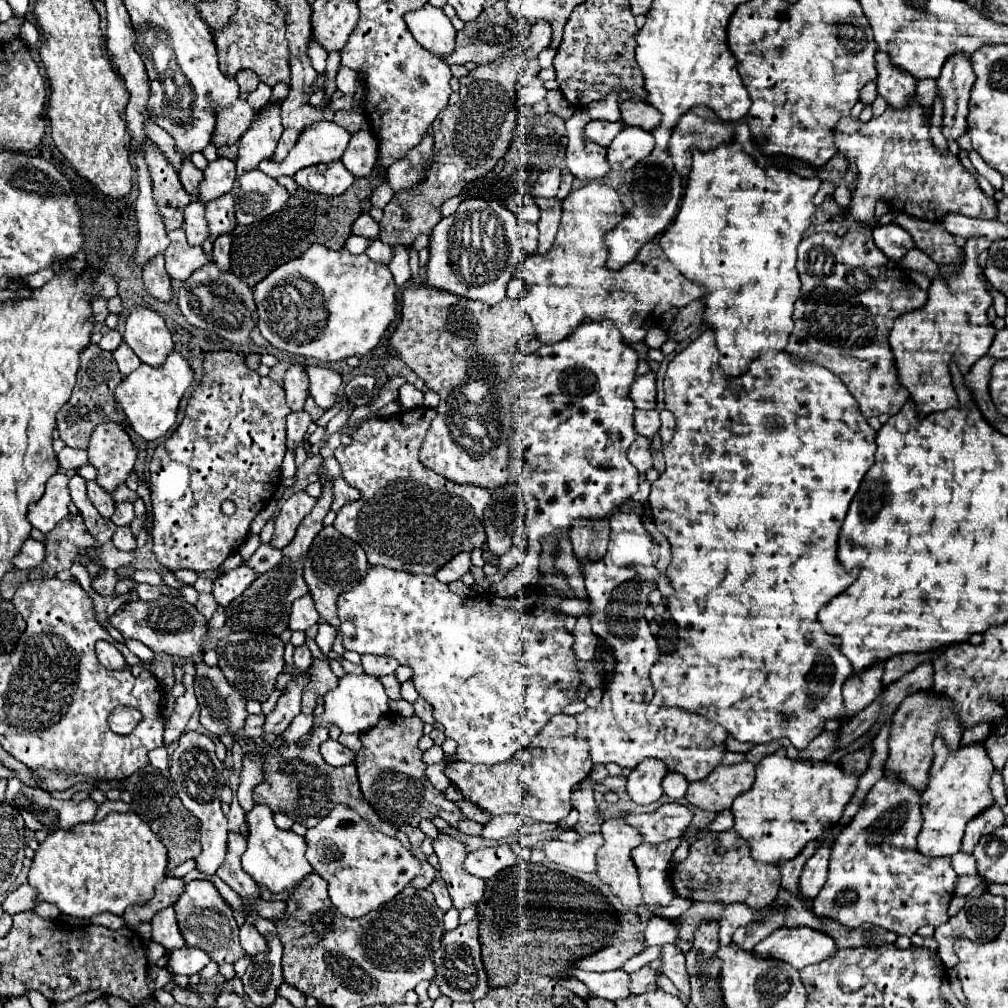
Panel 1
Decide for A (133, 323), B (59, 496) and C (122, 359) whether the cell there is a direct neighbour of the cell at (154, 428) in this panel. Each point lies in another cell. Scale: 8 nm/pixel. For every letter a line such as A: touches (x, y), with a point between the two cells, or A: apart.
A: touches (157, 366)
B: apart
C: touches (132, 371)

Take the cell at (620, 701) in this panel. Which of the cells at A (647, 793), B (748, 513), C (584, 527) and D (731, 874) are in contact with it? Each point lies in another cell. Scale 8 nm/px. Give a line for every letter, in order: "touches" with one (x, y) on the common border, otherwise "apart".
A: touches (655, 759)
B: touches (696, 715)
C: touches (606, 547)
D: apart

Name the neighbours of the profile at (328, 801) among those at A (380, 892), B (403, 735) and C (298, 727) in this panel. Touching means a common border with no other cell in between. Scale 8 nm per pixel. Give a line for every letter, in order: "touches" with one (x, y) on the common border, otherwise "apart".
A: touches (359, 815)
B: touches (369, 803)
C: touches (282, 745)

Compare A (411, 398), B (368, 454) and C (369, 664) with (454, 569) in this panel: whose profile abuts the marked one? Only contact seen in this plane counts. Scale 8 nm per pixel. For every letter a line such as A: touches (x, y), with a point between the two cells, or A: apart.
A: apart
B: touches (451, 559)
C: apart

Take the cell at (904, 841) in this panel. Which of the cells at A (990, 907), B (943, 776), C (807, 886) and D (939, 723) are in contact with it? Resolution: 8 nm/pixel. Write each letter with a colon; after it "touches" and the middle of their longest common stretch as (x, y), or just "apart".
A: touches (943, 924)
B: touches (918, 833)
C: touches (827, 870)
D: touches (903, 782)

